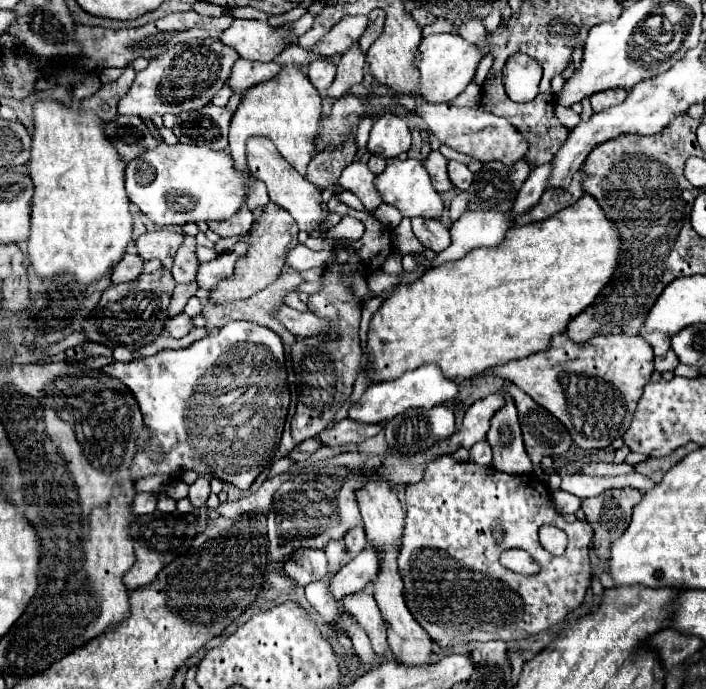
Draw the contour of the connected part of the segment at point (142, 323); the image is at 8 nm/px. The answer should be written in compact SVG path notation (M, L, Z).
M161 267L149 275L139 275L131 283L123 285L109 285L103 291L103 297L95 305L95 309L85 317L83 333L89 341L101 343L109 349L123 345L129 351L137 351L139 347L151 343L161 331L167 321L167 305L171 301L171 293L175 289L175 279L169 269Z

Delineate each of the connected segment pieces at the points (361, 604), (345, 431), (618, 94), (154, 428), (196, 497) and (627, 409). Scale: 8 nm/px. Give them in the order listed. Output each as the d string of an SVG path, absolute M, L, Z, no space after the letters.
M363 591L355 595L347 595L341 603L349 615L363 627L363 631L369 635L371 647L377 655L383 655L387 651L387 627L379 613L379 607L373 599L373 595L367 595Z
M337 421L331 427L327 427L325 431L321 431L317 435L317 439L321 441L321 445L327 447L337 447L343 443L361 443L373 435L377 435L383 429L383 425L365 425L365 423L357 423L357 421Z
M617 89L617 91L605 91L605 93L601 91L601 93L597 93L597 95L591 97L591 107L593 107L595 113L601 113L601 111L613 107L613 105L623 103L625 97L627 97L627 91L621 91L621 89Z
M231 321L211 335L195 341L187 349L163 349L153 357L113 361L101 371L113 379L119 379L135 395L145 427L149 429L149 451L165 451L165 461L153 463L147 457L147 451L139 449L129 467L131 479L171 475L193 469L199 475L211 475L219 481L235 485L237 489L249 489L257 477L257 471L267 467L275 457L289 409L289 387L283 343L279 335L267 327L251 321Z
M199 477L191 487L189 487L189 501L193 507L203 507L207 497L209 497L209 477Z
M559 333L551 341L549 351L507 361L493 367L489 373L513 381L567 427L577 447L589 451L605 449L629 429L643 387L655 371L653 359L651 345L639 335L597 335L577 345L569 341L565 333Z

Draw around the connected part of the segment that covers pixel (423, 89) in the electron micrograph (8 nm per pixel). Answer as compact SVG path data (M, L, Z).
M427 35L417 47L417 69L419 69L419 95L427 103L449 103L453 101L475 75L475 67L481 61L481 51L465 41L463 37L449 35Z

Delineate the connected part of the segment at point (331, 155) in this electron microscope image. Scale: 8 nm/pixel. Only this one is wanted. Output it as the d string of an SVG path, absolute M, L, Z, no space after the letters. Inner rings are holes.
M349 137L337 151L323 151L313 157L307 169L307 179L317 185L327 189L329 185L335 185L341 171L353 163L355 159L355 137Z

